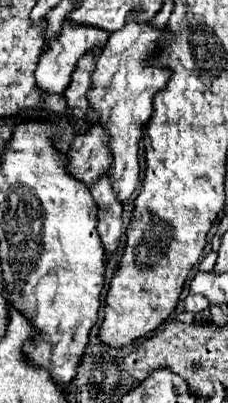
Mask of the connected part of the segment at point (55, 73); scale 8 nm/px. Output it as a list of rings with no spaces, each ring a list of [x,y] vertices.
[[[66,17],[60,33],[48,41],[48,49],[46,53],[42,53],[38,61],[38,69],[36,69],[38,87],[50,93],[64,93],[70,83],[72,71],[76,69],[78,59],[94,45],[106,45],[106,41],[108,41],[108,33],[100,31],[100,27],[72,27],[72,23],[68,23],[68,17]]]

